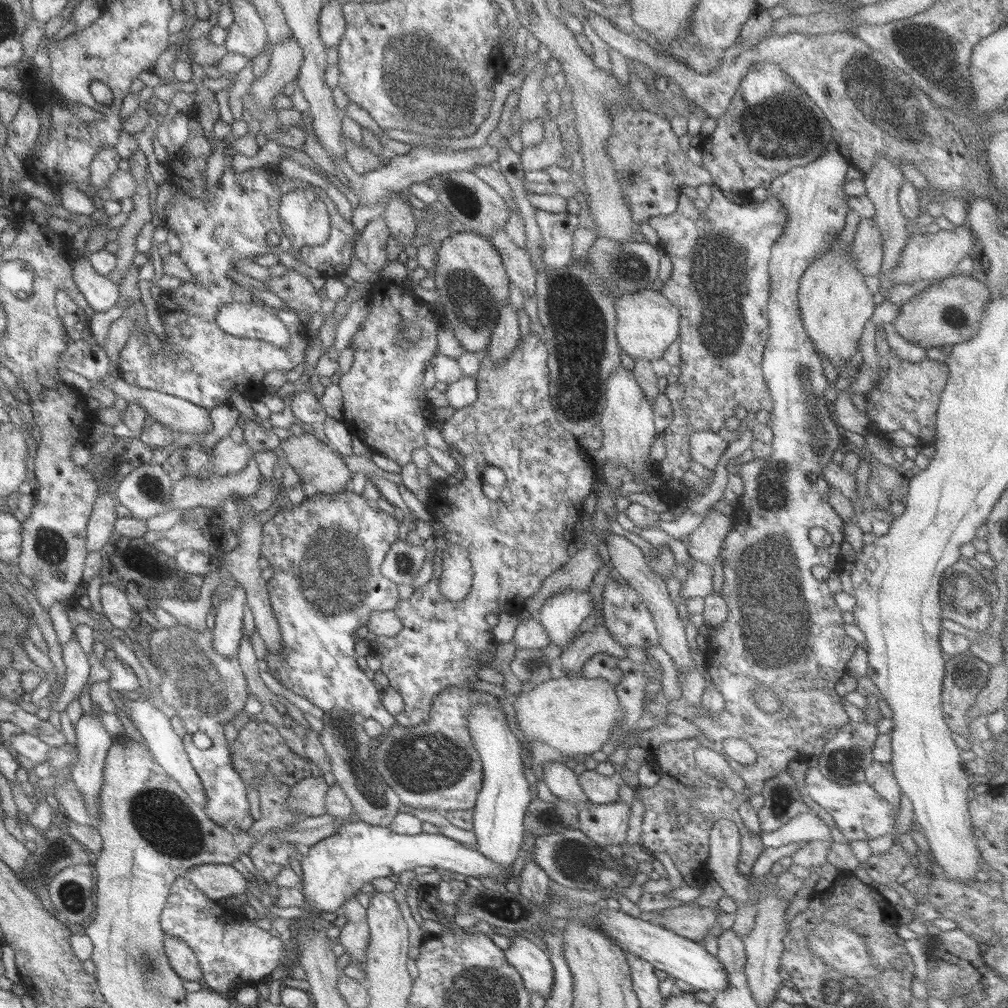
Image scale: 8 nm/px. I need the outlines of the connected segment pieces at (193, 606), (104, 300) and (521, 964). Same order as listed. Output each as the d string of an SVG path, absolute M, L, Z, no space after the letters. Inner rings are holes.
M211 582L203 584L203 594L199 594L197 600L177 600L177 598L161 598L157 600L157 608L162 608L175 618L177 624L193 630L193 632L201 632L205 630L205 616L211 608Z
M87 258L72 261L72 280L93 312L109 310L119 298L118 286L97 274Z
M511 933L511 942L503 949L503 954L507 964L521 977L527 993L537 993L547 999L553 985L547 954L533 942L515 933Z

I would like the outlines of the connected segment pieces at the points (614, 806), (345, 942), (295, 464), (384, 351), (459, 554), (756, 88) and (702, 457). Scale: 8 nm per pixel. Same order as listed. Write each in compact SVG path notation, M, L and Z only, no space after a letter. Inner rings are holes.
M618 799L611 804L585 804L579 807L576 830L599 848L619 846L626 836L630 806Z
M355 897L347 899L341 907L341 930L336 942L341 944L345 952L351 957L351 964L363 967L365 947L369 943L369 930L366 923L366 910Z
M307 432L300 436L289 434L286 439L279 440L278 447L281 448L287 464L293 468L299 480L314 486L317 489L316 493L327 495L341 493L346 490L346 484L354 479L354 475L342 461L342 455L312 434Z
M402 285L389 286L383 292L381 302L379 290L375 292L373 288L369 288L366 298L369 312L357 326L349 345L353 361L349 369L336 378L342 396L340 420L351 436L401 467L410 462L412 450L423 448L423 428L434 419L433 406L426 400L421 386L425 367L438 354L439 317ZM407 322L413 322L419 328L417 341L405 341L400 331L396 337L394 329L399 323Z
M449 543L447 548L441 550L441 574L437 578L437 590L445 600L461 600L470 588L471 576L467 551L461 545Z
M766 61L753 64L744 72L727 109L715 118L713 131L703 137L698 150L701 152L701 166L709 173L712 184L718 190L748 195L752 188L765 188L789 168L803 166L815 160L829 143L833 143L831 126L821 110L775 64Z
M693 431L689 435L689 456L691 456L691 461L707 470L713 470L719 456L726 449L726 444L727 442L723 441L718 432Z

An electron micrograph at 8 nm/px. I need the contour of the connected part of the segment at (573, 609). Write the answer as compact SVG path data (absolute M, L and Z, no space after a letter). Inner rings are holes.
M563 589L541 603L536 615L537 621L547 632L549 642L559 646L561 650L573 641L579 624L589 614L592 605L587 590Z

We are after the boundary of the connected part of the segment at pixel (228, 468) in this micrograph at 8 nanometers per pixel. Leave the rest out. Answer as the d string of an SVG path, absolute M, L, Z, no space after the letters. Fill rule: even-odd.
M228 435L220 438L211 448L211 472L217 476L241 470L247 459L256 456L245 441L233 443Z

